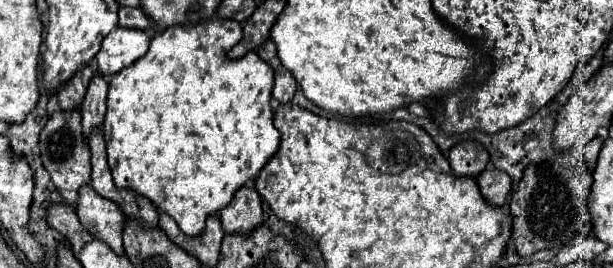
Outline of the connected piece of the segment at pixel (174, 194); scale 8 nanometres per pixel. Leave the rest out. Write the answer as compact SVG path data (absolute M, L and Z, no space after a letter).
M212 18L194 26L170 26L158 32L152 42L150 34L144 30L116 26L104 38L96 54L98 72L104 76L114 74L104 120L104 140L114 184L118 188L132 188L150 198L158 210L176 220L186 236L198 236L204 230L206 218L220 212L238 188L250 178L256 178L280 146L280 132L274 128L270 104L274 88L272 66L256 52L238 60L226 56L240 40L240 34L240 22L228 18Z

